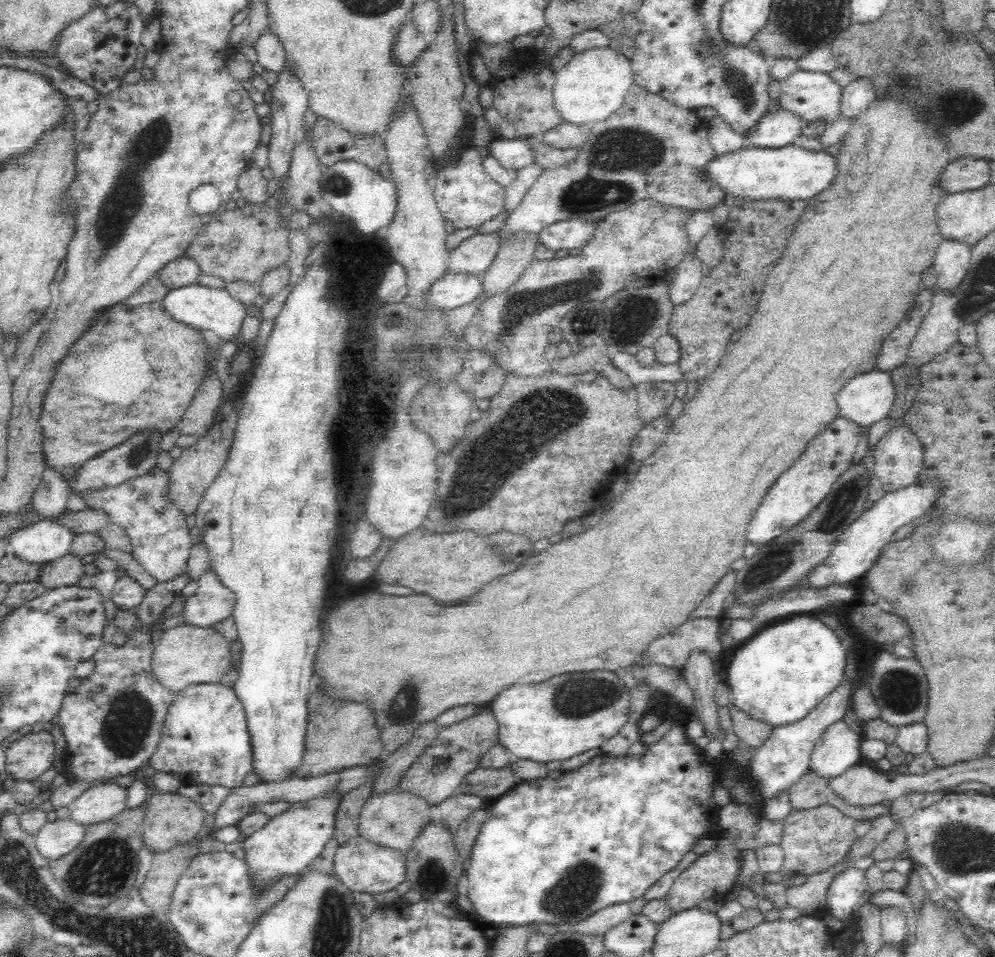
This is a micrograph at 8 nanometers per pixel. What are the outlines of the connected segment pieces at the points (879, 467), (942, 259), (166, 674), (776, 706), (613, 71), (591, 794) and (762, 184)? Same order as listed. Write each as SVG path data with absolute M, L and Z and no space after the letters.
M904 421L888 430L874 446L873 473L884 491L915 483L924 466L924 445Z
M942 240L933 256L936 291L952 291L962 286L971 266L971 249L959 241Z
M180 625L161 634L151 654L151 671L173 693L191 684L216 684L231 667L231 642L215 628L207 626Z
M802 614L778 622L770 628L759 628L753 637L740 645L725 669L726 681L732 687L733 702L747 714L772 724L774 728L782 724L792 724L807 716L823 698L838 688L838 684L844 679L845 666L846 648L840 636L820 618Z
M609 46L590 48L574 53L560 70L555 72L553 97L562 117L575 125L589 125L614 112L624 100L626 91L634 84L631 59Z
M678 724L672 726L666 734L662 736L661 740L658 742L654 742L654 744L646 745L646 752L640 756L640 758L629 758L627 756L611 756L610 754L598 754L598 756L594 756L592 760L588 760L586 764L582 764L580 768L576 768L576 770L565 771L560 778L556 778L556 780L550 780L550 778L538 778L530 781L522 781L518 783L514 788L510 789L506 793L502 793L498 800L494 802L491 806L490 816L484 821L482 824L482 828L478 834L478 838L476 838L476 845L474 846L471 860L468 864L468 869L466 870L466 876L468 880L468 897L470 902L473 904L474 912L478 914L480 918L480 924L482 926L486 926L486 922L494 922L494 924L510 924L510 926L526 926L526 924L556 924L556 928L564 924L569 924L570 928L572 926L576 926L578 922L582 922L582 920L586 920L588 916L592 916L592 914L596 914L598 910L602 910L602 908L606 908L606 906L612 906L612 904L622 904L622 902L631 903L633 900L640 898L644 893L648 892L649 888L652 884L656 884L658 880L662 879L662 876L666 875L666 872L670 872L672 868L676 868L678 864L684 859L684 856L687 856L688 852L694 850L694 846L700 842L700 840L704 840L704 838L711 837L717 838L718 834L720 834L721 830L718 826L718 814L720 814L720 806L718 806L718 802L716 802L716 798L714 798L714 788L716 786L720 786L721 780L719 780L719 773L717 768L717 762L713 763L708 760L708 756L704 756L703 750L700 750L696 744L693 744L691 740L689 740L689 736L685 734L685 730L683 726Z
M799 143L780 148L744 146L736 152L716 156L706 168L712 179L718 179L724 191L734 192L740 197L763 199L764 197L786 197L806 200L832 186L838 176L838 159L834 149L818 152L806 150Z

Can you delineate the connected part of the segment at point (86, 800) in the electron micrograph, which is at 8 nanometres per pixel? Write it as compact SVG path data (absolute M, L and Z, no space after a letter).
M100 783L88 788L68 804L68 818L79 826L98 824L125 809L127 789L117 784Z

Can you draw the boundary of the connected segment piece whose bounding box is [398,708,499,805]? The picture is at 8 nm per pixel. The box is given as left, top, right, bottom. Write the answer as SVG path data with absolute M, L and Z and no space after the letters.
M483 708L474 716L440 729L434 743L428 746L410 766L398 788L420 793L424 799L428 799L428 802L438 805L440 801L455 794L462 780L473 772L472 770L480 767L480 760L484 754L487 754L496 744L499 744L498 723L494 715Z

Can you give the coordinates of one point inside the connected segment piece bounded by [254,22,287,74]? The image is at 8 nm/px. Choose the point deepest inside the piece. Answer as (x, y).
(270, 53)

